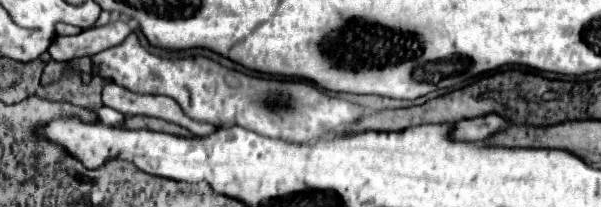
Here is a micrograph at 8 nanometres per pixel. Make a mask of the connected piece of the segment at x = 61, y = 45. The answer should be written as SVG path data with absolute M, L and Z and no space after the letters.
M118 21L112 25L86 29L72 37L56 37L48 51L54 61L66 63L76 57L86 57L86 55L92 57L104 49L110 49L120 41L124 41L128 33L130 33L130 27L124 21Z

